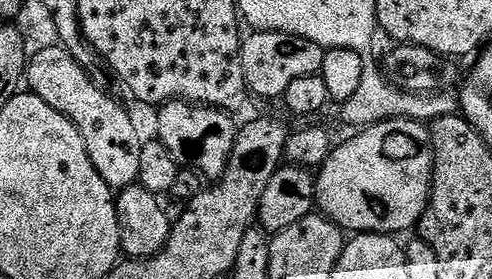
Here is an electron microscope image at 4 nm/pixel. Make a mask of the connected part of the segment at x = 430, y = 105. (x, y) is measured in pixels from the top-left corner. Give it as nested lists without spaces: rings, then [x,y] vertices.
[[[366,42],[366,46],[358,46],[353,51],[363,61],[364,73],[360,79],[359,90],[340,108],[343,120],[354,126],[353,128],[365,129],[398,118],[408,118],[426,124],[459,113],[460,100],[457,95],[438,94],[439,92],[415,94],[392,83],[383,71],[380,72],[376,42]]]

